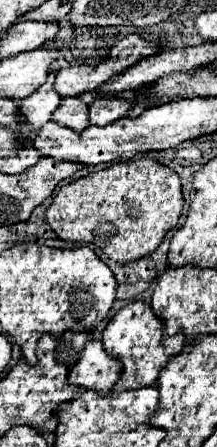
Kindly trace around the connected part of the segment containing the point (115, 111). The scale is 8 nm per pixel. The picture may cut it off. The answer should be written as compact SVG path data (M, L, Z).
M108 96L108 98L96 98L90 104L90 124L94 126L106 126L122 118L130 108L130 102L118 96Z

